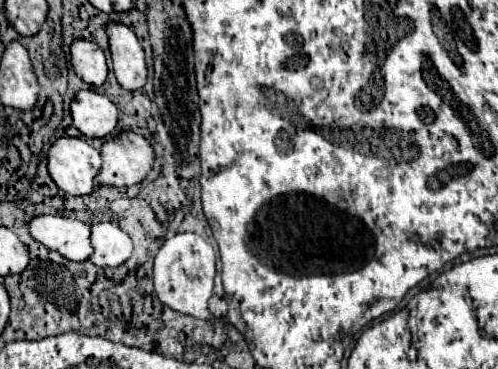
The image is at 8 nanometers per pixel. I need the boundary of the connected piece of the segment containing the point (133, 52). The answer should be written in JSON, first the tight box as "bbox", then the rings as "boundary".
{"bbox":[105,22,147,90],"boundary":[[[121,22],[105,24],[105,32],[109,36],[109,50],[117,82],[127,90],[141,88],[147,80],[147,64],[137,36]]]}

